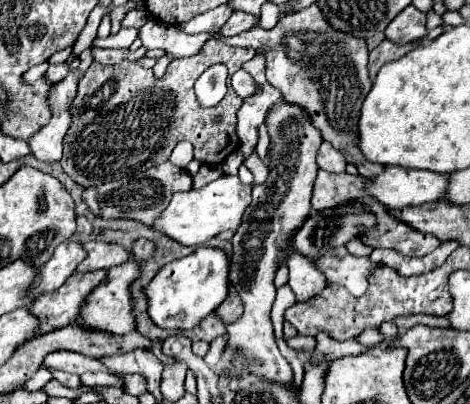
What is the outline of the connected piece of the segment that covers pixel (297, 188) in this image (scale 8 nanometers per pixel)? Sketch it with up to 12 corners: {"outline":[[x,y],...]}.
{"outline":[[300,105],[264,123],[270,175],[232,237],[244,301],[226,329],[248,373],[292,387],[270,307],[280,251],[310,213],[322,135]]}

